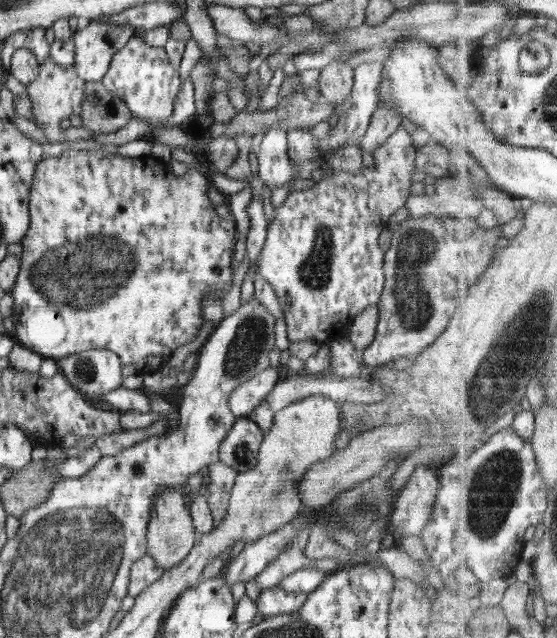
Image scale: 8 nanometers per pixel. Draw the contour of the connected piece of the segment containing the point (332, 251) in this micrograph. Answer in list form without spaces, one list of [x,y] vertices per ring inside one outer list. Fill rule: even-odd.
[[[400,126],[391,136],[385,139],[385,142],[379,148],[376,148],[373,152],[375,165],[371,167],[362,167],[361,174],[351,175],[344,172],[341,169],[329,170],[328,175],[315,182],[313,187],[300,191],[290,191],[289,195],[285,199],[284,203],[275,208],[273,222],[268,227],[268,233],[261,249],[260,256],[258,256],[257,265],[247,271],[245,277],[255,278],[254,271],[256,270],[269,284],[272,286],[272,290],[275,290],[275,294],[278,298],[278,302],[284,311],[284,317],[286,318],[286,331],[287,338],[290,342],[299,342],[301,340],[315,339],[319,343],[331,342],[335,339],[339,339],[345,332],[346,328],[349,328],[352,320],[361,311],[367,308],[370,304],[378,304],[380,296],[384,287],[384,272],[383,272],[383,259],[384,252],[379,247],[379,234],[383,228],[387,227],[387,222],[399,208],[405,206],[406,200],[410,197],[409,187],[413,178],[419,176],[417,174],[416,161],[416,149],[413,142],[412,134],[407,132]]]

